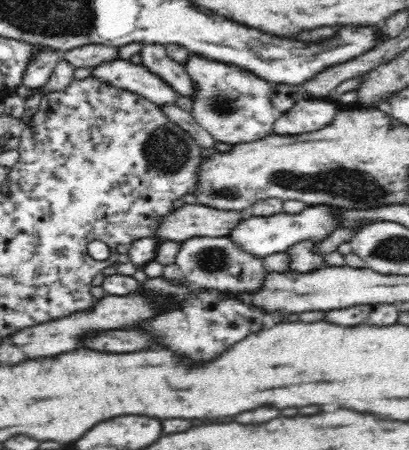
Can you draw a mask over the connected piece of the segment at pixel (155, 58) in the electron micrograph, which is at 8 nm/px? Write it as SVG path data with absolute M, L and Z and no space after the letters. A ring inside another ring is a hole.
M149 44L143 45L141 50L141 65L149 68L153 74L157 74L169 86L173 87L178 94L185 98L194 100L196 97L196 84L185 71L185 66L173 61L168 55L165 45Z

